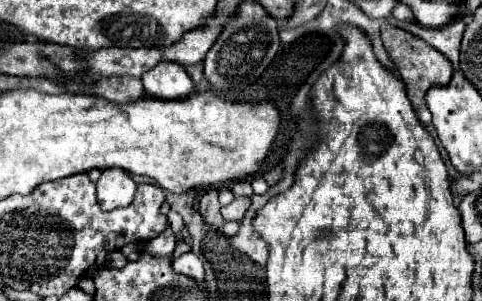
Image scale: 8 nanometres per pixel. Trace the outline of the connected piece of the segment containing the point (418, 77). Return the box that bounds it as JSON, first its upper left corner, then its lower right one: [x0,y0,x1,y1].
[381,24,453,126]

